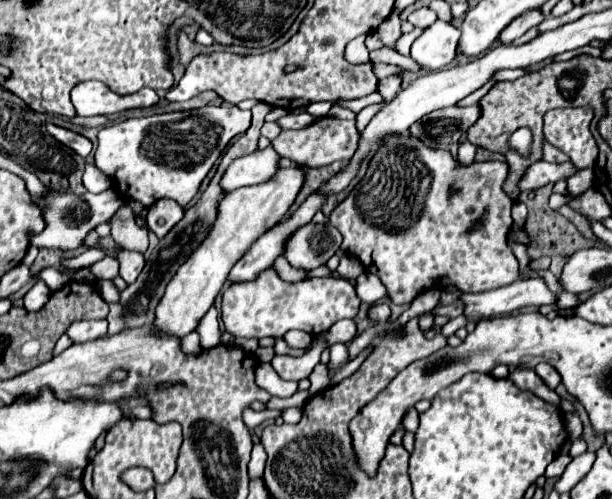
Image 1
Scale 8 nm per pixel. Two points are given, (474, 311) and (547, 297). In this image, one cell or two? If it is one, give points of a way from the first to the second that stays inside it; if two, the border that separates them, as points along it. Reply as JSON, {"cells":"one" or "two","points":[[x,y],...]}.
{"cells":"one","points":[[476,309],[511,305]]}

